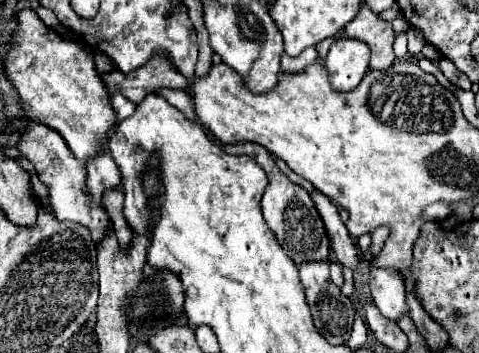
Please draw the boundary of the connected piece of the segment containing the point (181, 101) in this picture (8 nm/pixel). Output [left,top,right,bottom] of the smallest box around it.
[156,87,196,121]

